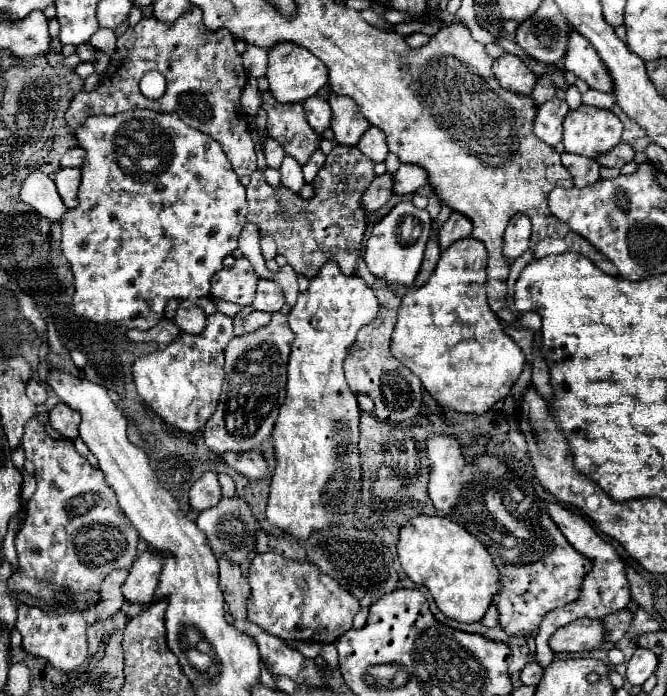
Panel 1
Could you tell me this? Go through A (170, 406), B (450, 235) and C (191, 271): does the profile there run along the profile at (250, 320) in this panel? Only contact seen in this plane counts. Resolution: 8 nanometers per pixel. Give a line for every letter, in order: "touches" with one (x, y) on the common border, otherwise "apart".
A: touches (233, 327)
B: apart
C: apart

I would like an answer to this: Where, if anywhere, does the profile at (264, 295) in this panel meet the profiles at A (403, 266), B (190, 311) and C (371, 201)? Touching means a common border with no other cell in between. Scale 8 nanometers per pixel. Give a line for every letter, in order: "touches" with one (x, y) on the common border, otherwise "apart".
A: apart
B: apart
C: apart

